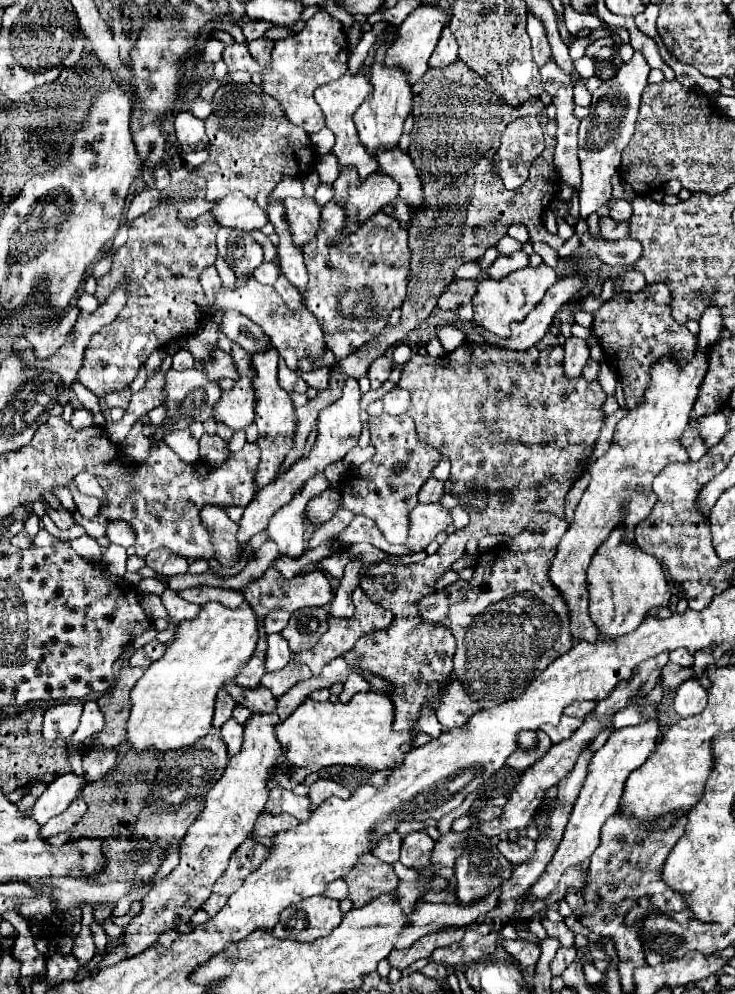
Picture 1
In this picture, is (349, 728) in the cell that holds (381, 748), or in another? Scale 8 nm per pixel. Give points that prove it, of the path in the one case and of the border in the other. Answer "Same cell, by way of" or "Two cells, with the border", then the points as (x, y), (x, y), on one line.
Same cell, by way of (366, 744)

